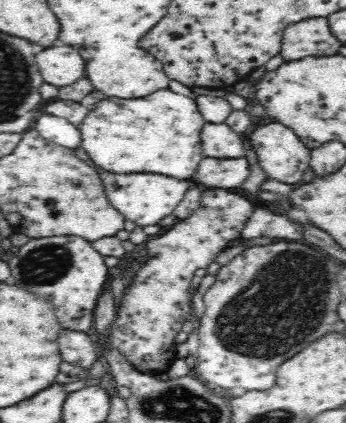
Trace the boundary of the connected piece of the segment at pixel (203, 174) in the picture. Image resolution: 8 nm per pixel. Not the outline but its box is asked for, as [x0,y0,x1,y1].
[195,158,249,188]

